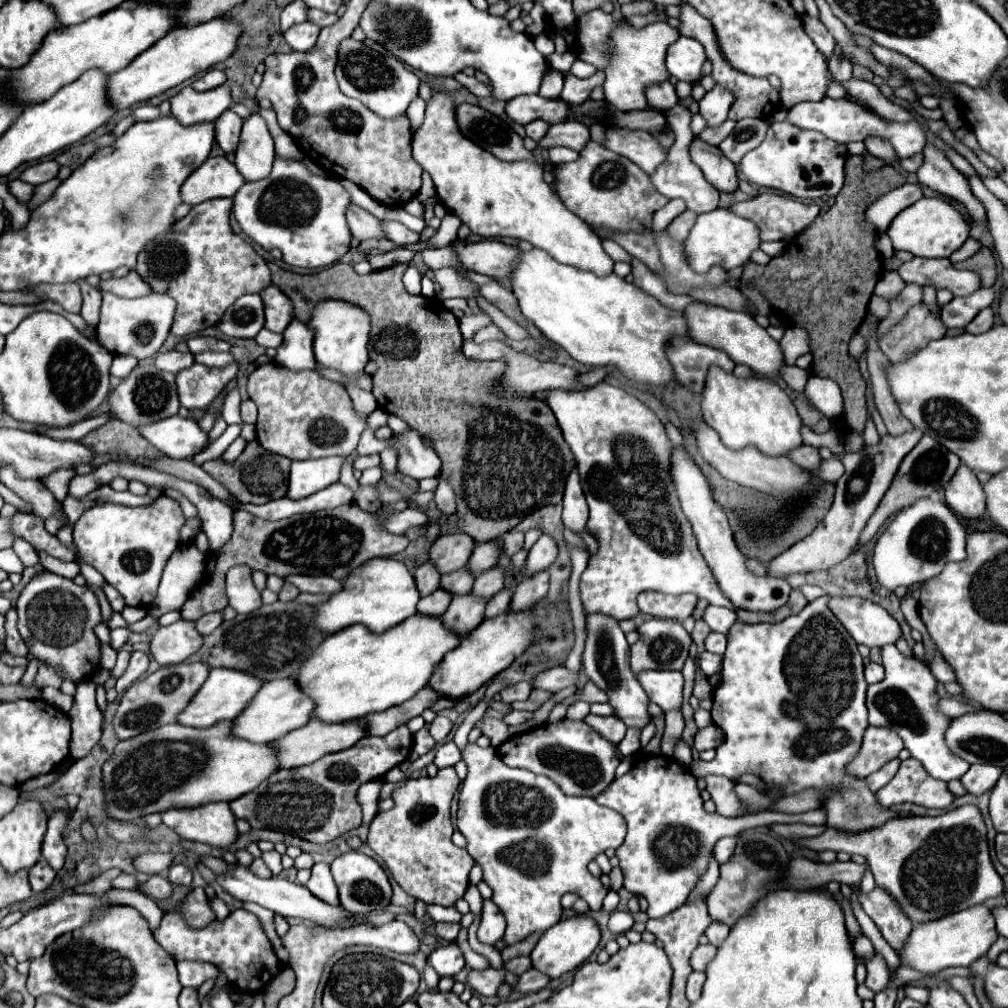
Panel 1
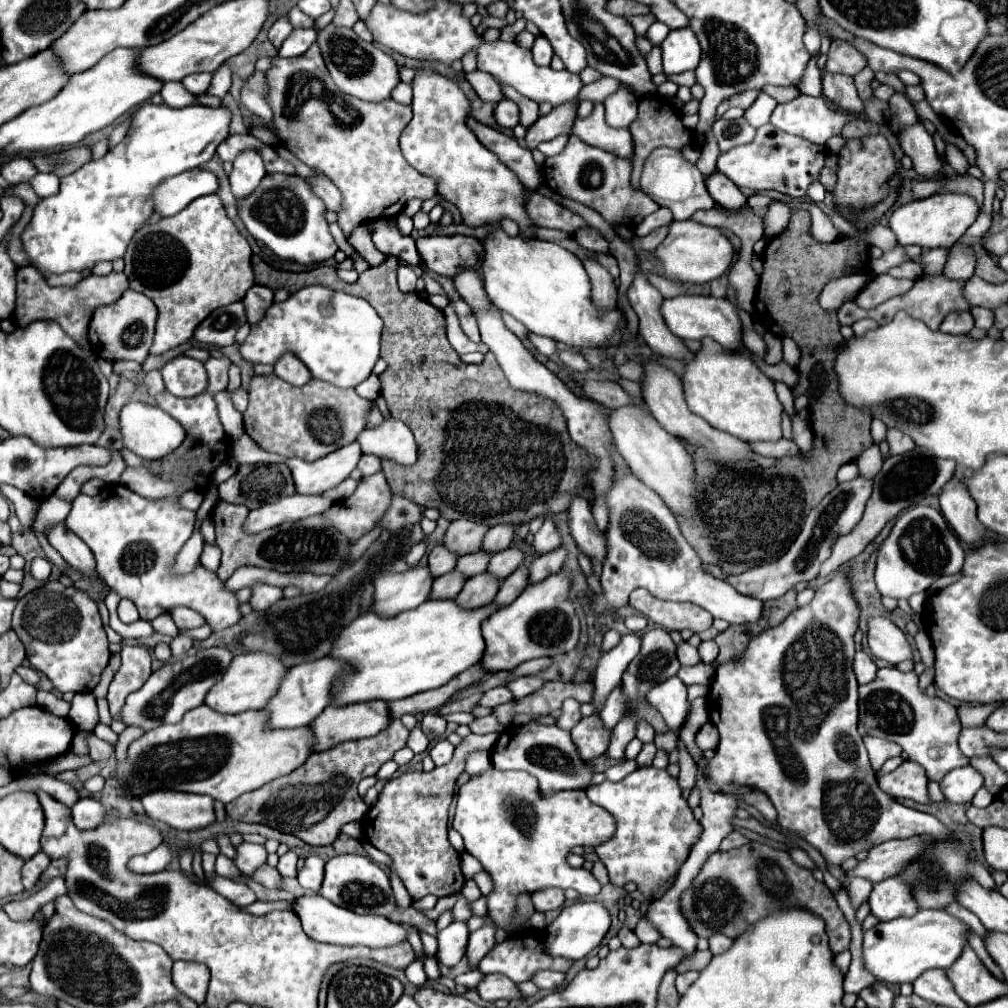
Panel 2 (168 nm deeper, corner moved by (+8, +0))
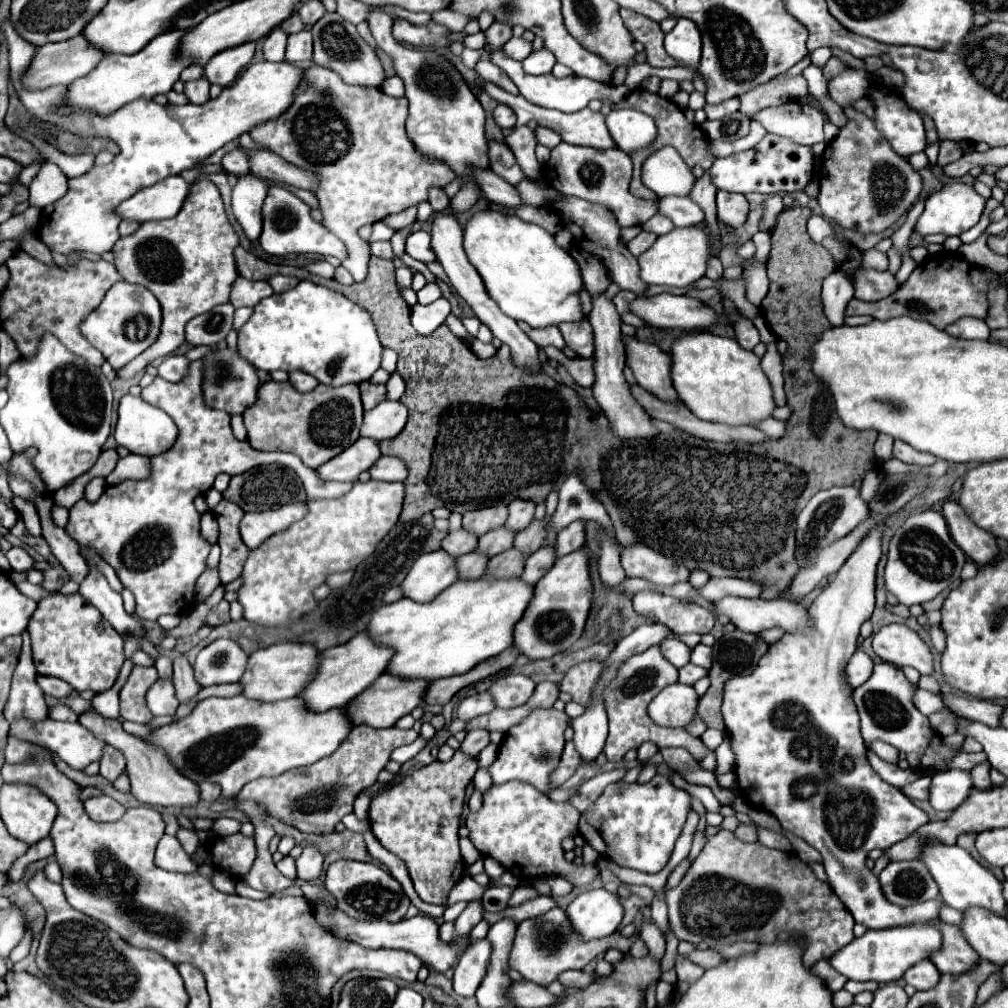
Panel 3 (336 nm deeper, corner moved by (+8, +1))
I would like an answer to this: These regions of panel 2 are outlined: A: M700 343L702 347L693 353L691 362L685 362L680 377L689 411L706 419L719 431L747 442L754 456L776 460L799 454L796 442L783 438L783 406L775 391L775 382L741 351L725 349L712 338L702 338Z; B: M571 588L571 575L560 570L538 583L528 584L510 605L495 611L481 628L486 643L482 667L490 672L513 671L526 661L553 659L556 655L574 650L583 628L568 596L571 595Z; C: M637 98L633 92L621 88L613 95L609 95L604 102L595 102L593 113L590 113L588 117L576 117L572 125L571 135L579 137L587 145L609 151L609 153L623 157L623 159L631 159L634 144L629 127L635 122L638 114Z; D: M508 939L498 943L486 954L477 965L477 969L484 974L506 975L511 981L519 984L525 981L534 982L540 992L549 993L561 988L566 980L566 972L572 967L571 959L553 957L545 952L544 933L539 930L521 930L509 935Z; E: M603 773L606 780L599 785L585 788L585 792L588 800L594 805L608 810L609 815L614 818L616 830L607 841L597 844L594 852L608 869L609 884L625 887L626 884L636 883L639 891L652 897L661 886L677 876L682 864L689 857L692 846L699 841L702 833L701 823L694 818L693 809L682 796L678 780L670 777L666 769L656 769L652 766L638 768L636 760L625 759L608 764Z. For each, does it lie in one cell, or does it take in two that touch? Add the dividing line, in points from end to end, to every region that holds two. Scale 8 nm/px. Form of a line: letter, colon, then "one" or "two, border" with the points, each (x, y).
A: two, border (782, 438), (764, 440), (747, 442)
B: one
C: two, border (603, 102), (605, 121), (613, 127), (628, 129)
D: two, border (565, 973), (550, 969), (539, 970), (531, 980)
E: two, border (637, 768), (619, 780), (606, 780)

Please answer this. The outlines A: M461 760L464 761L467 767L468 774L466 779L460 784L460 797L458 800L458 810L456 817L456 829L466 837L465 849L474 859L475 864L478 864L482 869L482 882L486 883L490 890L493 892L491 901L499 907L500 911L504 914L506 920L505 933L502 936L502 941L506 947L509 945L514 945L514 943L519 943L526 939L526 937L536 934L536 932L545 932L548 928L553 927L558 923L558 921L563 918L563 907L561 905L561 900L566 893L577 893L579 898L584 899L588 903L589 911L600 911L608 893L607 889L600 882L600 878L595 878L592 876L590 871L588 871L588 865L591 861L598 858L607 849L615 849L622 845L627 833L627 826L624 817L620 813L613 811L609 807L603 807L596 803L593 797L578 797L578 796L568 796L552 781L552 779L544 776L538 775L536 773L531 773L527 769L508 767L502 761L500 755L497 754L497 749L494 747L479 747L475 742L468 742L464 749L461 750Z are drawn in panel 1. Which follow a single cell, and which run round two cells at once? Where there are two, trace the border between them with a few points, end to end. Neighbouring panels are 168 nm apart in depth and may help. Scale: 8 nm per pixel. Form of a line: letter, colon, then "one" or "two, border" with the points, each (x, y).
A: one

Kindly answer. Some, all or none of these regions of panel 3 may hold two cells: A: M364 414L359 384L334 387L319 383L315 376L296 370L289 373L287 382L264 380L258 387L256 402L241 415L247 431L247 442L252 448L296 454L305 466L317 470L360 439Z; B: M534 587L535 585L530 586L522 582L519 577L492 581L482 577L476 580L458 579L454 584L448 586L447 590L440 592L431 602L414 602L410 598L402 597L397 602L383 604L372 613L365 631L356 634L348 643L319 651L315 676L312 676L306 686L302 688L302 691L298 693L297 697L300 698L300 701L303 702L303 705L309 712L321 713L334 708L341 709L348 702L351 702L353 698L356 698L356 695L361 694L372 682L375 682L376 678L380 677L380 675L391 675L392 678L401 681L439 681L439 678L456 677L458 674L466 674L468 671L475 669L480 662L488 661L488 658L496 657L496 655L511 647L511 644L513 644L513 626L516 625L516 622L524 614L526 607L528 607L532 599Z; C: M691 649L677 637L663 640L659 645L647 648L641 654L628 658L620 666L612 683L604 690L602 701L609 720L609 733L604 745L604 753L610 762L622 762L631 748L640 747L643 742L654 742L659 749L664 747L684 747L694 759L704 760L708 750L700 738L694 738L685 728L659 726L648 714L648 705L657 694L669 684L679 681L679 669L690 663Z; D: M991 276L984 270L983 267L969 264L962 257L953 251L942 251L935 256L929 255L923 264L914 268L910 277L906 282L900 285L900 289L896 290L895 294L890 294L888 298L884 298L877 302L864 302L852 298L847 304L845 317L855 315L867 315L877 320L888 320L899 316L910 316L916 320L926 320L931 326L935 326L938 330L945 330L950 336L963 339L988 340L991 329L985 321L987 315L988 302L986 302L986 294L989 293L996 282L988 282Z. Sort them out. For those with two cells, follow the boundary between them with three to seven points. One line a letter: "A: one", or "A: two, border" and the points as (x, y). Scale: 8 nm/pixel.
A: two, border (288, 381), (300, 391), (309, 391), (319, 383)
B: two, border (365, 630), (366, 634), (378, 645), (386, 647), (391, 652), (384, 666), (383, 674)
C: two, border (659, 644), (661, 653), (678, 669)
D: two, border (984, 319), (982, 317), (963, 315), (949, 323), (945, 329)

